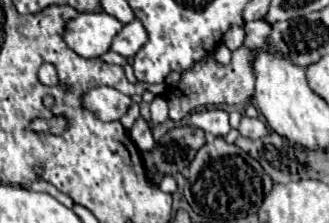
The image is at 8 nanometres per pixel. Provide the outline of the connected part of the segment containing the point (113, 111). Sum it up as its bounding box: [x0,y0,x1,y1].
[82,86,132,120]

